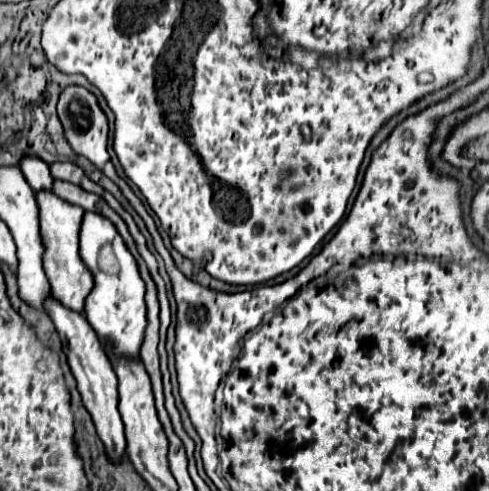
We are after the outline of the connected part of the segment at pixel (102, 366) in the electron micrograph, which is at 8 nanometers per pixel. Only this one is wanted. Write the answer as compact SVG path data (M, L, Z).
M47 296L43 306L47 308L47 314L59 332L59 338L63 342L63 352L67 354L67 360L69 360L69 368L71 368L73 376L77 378L77 388L81 392L85 408L89 410L89 414L93 418L97 434L105 446L107 458L117 464L125 454L125 434L123 434L123 422L121 422L121 416L117 410L117 376L111 368L111 362L107 360L107 354L101 346L95 330L91 328L91 324L87 324L87 318L83 316L83 312L67 310L53 296Z

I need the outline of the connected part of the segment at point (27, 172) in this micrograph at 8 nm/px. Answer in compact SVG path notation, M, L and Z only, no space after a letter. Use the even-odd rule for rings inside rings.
M23 156L23 160L19 162L19 168L21 168L25 180L29 182L29 186L35 192L51 190L53 176L49 172L49 166L41 158L37 158L37 156Z

